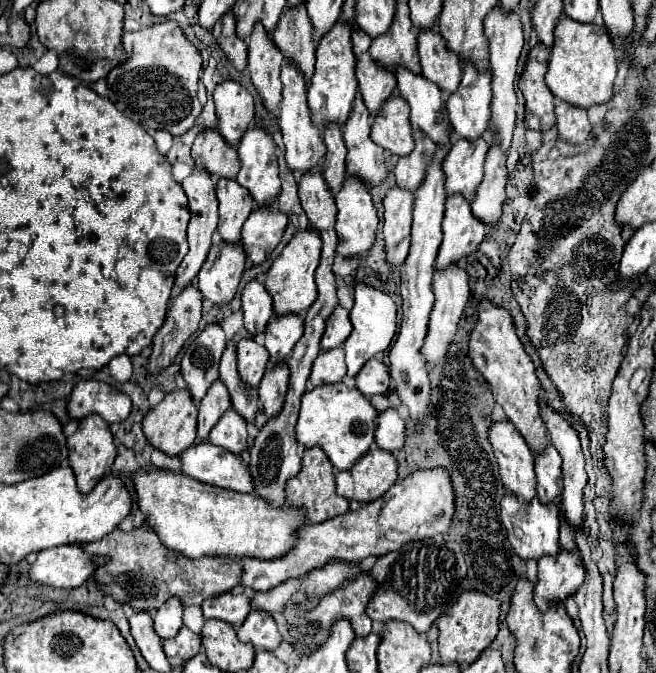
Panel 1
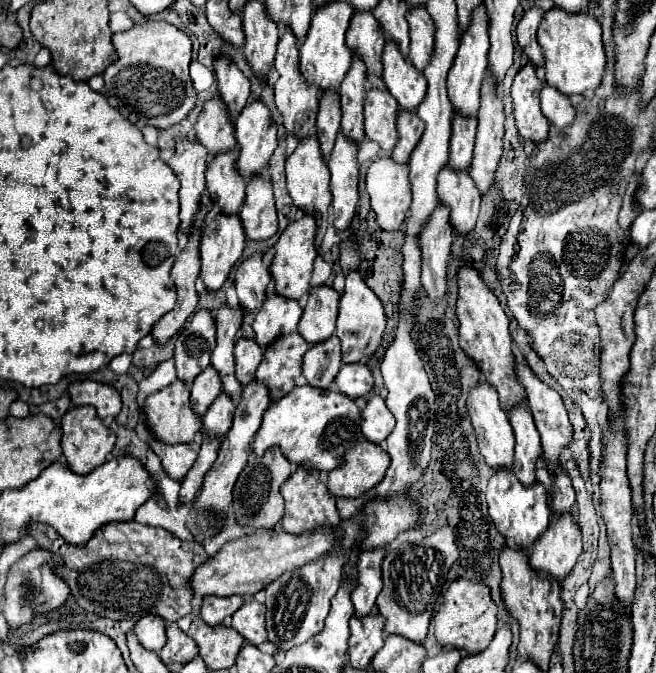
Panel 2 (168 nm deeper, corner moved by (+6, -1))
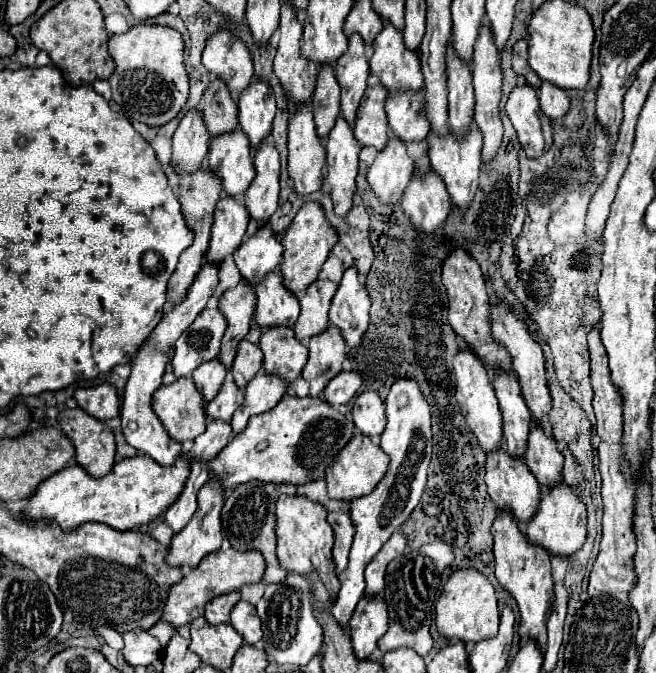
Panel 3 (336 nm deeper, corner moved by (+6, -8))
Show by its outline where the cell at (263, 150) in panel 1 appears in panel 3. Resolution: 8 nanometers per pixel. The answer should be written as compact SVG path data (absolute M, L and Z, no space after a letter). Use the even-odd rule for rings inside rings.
M253 81L239 95L239 125L253 147L271 133L275 111L275 93L267 81Z

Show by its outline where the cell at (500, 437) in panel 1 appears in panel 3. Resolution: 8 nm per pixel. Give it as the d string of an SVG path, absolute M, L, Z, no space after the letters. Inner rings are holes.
M461 343L455 359L453 359L453 375L455 375L455 399L459 403L461 413L465 415L465 421L469 425L469 429L475 433L475 437L479 439L481 447L489 453L495 447L501 447L503 443L503 423L501 423L501 411L499 411L499 403L493 391L493 383L489 379L489 373L485 369L485 365L481 363L481 359L477 359L477 355L473 353L471 347L467 347L465 343Z

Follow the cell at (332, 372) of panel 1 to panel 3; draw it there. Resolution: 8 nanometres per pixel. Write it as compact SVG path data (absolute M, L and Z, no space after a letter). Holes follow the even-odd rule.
M329 325L321 335L313 335L309 339L309 361L301 371L301 377L305 377L311 383L311 395L319 397L323 387L341 373L341 363L347 357L347 345L345 339L341 339L341 331L337 327Z

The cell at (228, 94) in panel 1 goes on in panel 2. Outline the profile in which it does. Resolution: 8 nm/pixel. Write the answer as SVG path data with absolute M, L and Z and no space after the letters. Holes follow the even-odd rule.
M227 58L215 60L215 78L217 78L217 92L227 106L231 120L235 120L235 116L239 116L249 102L249 80Z

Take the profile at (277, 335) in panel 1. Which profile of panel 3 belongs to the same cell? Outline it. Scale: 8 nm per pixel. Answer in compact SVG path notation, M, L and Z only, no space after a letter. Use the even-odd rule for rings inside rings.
M271 271L269 275L265 275L265 279L257 283L255 293L257 293L255 321L263 329L275 325L293 327L299 315L299 301L283 285L283 275L279 271Z

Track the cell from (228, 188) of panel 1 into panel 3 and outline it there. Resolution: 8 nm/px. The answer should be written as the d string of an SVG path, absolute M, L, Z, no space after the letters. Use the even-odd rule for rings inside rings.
M237 129L219 137L211 137L207 167L223 179L227 195L241 195L253 181L253 157L247 135Z

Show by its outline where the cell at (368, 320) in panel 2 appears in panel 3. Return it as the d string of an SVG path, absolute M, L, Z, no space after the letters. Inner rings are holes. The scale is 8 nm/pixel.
M349 267L331 299L329 323L337 325L349 347L357 347L369 325L369 295L357 277L357 269Z

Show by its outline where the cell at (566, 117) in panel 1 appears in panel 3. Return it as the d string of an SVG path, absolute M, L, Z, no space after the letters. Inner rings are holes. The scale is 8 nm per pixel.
M543 81L543 85L539 87L539 103L541 103L541 111L549 117L549 119L557 119L563 117L569 111L569 97L565 95L565 91L561 87L555 87L549 81Z

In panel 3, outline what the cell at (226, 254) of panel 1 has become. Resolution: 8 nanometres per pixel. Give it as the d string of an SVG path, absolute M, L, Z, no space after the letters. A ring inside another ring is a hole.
M223 195L217 201L215 209L215 223L211 227L207 261L221 263L225 255L233 253L245 237L247 223L249 213L245 211L245 205L239 199L229 199L229 195Z

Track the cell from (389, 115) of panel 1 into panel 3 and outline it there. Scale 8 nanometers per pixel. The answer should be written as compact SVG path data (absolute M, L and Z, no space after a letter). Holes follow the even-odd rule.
M368 86L360 102L353 135L363 145L373 145L375 149L383 149L389 141L387 133L387 113L385 113L385 99L389 91L385 87Z

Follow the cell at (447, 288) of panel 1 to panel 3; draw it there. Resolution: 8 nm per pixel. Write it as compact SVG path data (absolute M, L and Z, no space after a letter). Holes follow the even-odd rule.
M429 169L429 175L425 175L425 179L413 173L413 179L405 189L401 205L413 225L429 233L445 223L451 209L445 185L433 169Z

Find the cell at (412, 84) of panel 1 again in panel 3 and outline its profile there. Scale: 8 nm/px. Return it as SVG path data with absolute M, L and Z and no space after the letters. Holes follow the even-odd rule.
M389 21L383 25L383 31L377 35L373 43L373 57L369 59L371 73L379 77L379 81L389 89L389 91L419 91L423 87L423 73L421 73L421 61L419 61L419 51L409 51L403 43L403 35L399 29L395 29Z

